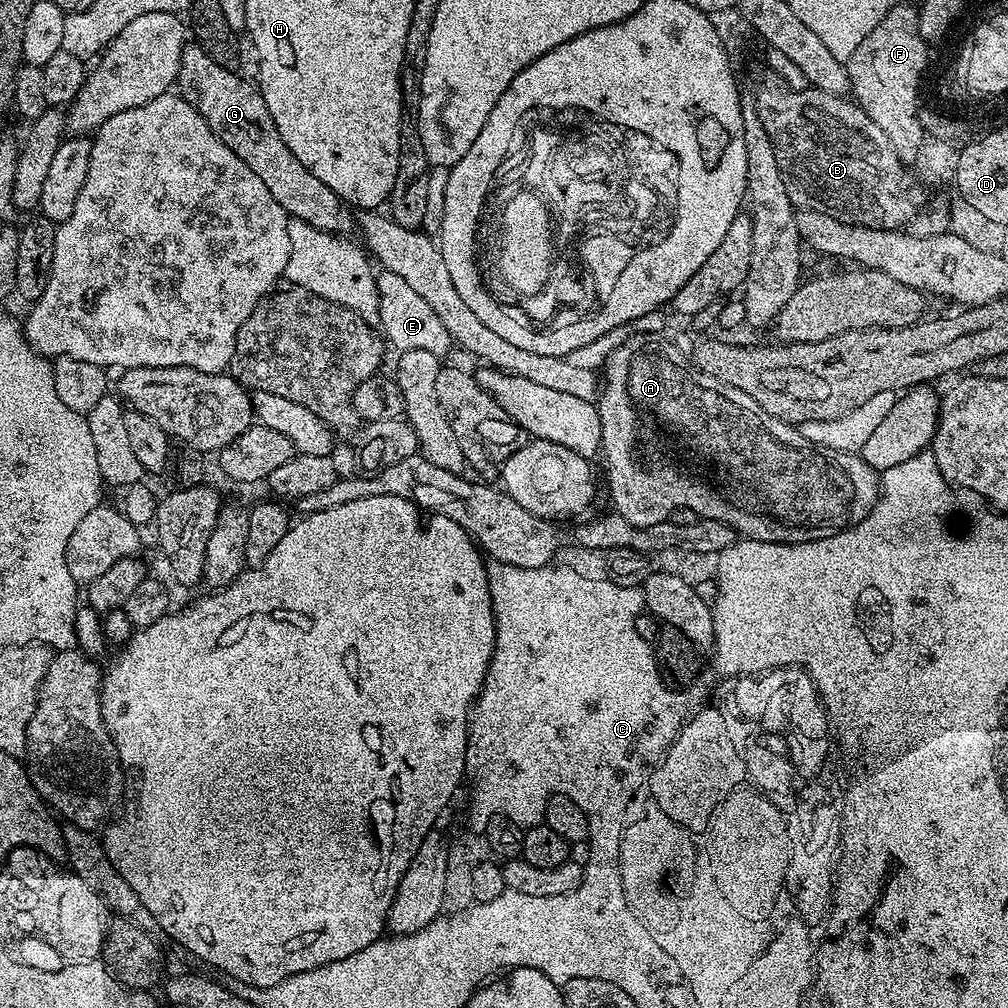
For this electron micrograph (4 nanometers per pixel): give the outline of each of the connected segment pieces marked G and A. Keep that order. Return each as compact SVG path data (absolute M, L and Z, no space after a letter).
M188 42L184 45L180 63L178 92L186 102L194 105L202 118L206 118L210 130L214 130L214 134L218 134L218 138L222 138L222 142L226 142L226 146L230 146L230 150L234 150L234 154L238 154L238 158L242 158L242 162L246 162L246 166L250 166L250 170L254 170L254 174L258 174L258 178L266 182L266 190L274 194L274 202L278 202L278 206L282 206L282 210L286 210L291 219L305 220L310 226L323 232L351 233L351 228L352 231L354 228L354 216L351 216L353 213L345 207L340 197L334 194L334 190L330 190L330 186L318 182L318 178L314 178L314 174L310 174L310 170L306 170L306 166L302 166L298 158L294 158L294 154L290 154L286 142L282 142L278 134L278 126L274 126L274 118L270 118L270 110L266 110L259 87L254 84L252 86L236 75L240 74L218 65L199 45Z
M629 335L623 343L617 345L614 354L610 356L602 369L602 391L598 397L598 411L602 422L602 457L608 467L608 488L612 491L612 504L615 515L626 518L626 522L634 522L634 526L654 526L658 522L669 519L672 511L686 507L699 516L701 520L726 522L736 531L737 537L745 540L761 540L775 544L801 544L814 542L822 538L830 538L834 534L854 528L868 517L880 497L881 473L872 469L863 458L845 450L830 450L802 438L800 428L766 414L750 394L742 394L734 386L726 386L706 374L696 371L691 359L686 358L663 335Z

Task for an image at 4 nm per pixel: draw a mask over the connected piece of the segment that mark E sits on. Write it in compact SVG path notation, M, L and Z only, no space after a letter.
M377 271L376 289L378 290L378 324L379 322L381 324L379 327L382 329L383 339L387 343L389 340L396 347L397 353L406 350L427 350L429 354L444 358L447 357L448 351L453 351L450 330L446 330L438 314L430 310L430 302L426 302L422 294L417 294L399 274Z

